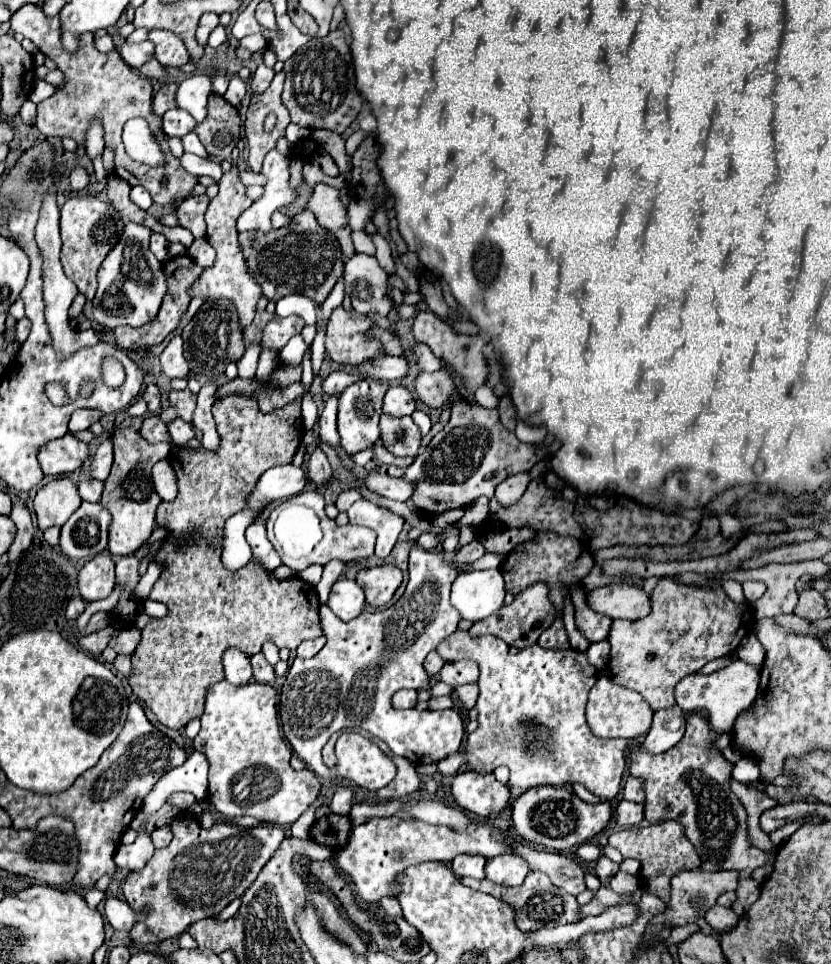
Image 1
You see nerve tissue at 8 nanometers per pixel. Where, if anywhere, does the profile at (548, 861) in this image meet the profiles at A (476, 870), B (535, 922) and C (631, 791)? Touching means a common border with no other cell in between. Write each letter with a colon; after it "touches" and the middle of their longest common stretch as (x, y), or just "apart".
A: apart
B: touches (552, 882)
C: apart

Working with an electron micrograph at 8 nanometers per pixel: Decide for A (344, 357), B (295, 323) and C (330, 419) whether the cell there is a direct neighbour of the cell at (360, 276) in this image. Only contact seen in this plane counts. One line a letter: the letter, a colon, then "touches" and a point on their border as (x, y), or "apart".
A: touches (359, 312)
B: apart
C: apart

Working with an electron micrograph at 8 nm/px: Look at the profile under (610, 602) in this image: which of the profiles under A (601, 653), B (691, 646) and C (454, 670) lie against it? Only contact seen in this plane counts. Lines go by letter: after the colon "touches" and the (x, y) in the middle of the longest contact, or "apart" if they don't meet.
A: apart
B: touches (638, 618)
C: apart

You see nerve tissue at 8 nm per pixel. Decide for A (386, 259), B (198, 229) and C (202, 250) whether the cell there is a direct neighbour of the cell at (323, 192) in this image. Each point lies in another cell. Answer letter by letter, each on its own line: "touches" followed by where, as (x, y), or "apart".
A: apart
B: apart
C: apart

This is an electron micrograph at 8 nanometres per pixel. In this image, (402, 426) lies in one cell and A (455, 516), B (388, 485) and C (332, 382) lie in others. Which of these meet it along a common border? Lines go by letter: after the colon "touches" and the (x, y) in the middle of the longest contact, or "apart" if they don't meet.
A: apart
B: apart
C: apart

